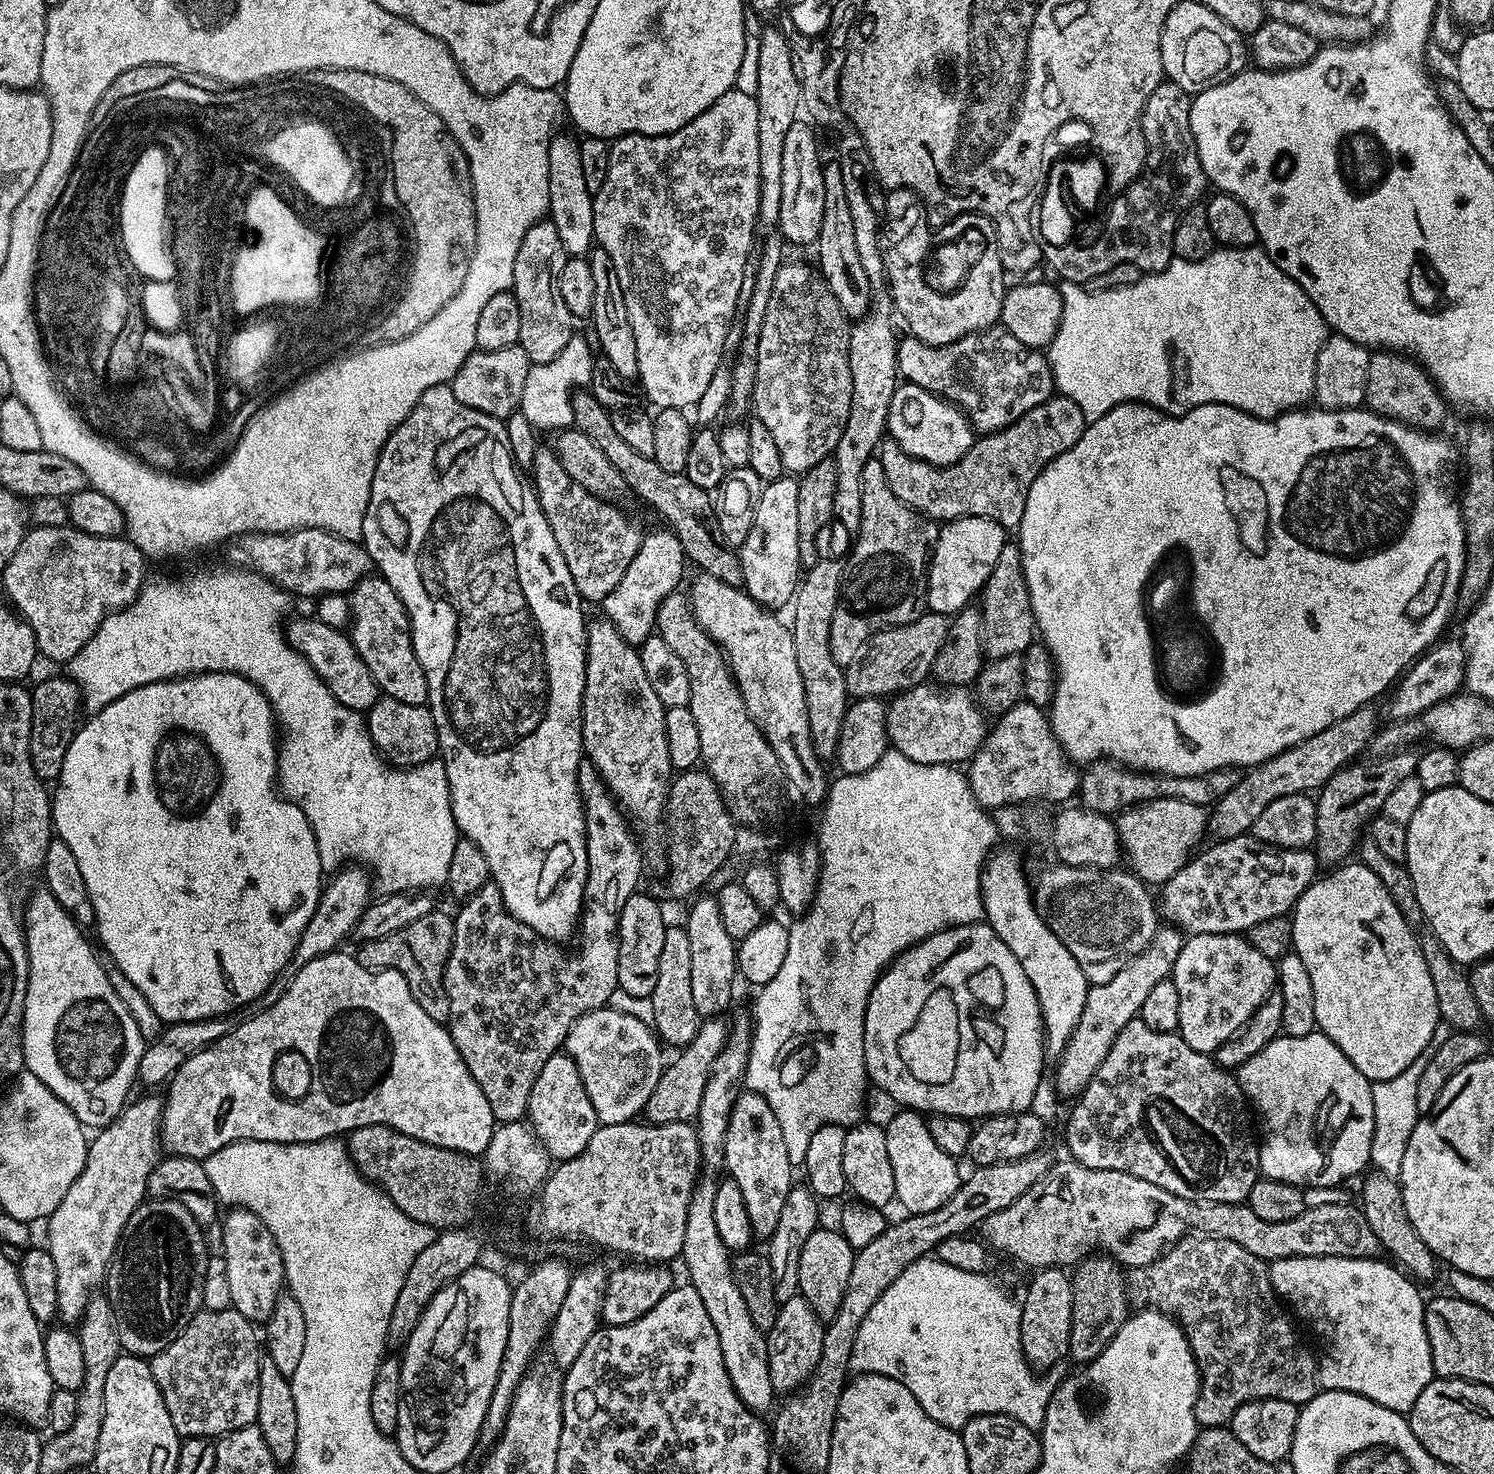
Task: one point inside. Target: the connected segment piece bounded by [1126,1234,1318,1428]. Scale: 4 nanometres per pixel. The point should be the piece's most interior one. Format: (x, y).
(1246, 1348)

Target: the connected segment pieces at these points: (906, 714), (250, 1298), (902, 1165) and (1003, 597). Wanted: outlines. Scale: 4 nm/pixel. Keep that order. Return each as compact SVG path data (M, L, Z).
M928 682L915 684L913 688L891 697L886 714L888 743L895 751L906 754L906 758L914 762L963 765L971 761L989 734L990 724L984 721L985 709L967 687L931 688L930 685Z
M232 1208L229 1213L220 1240L224 1243L222 1255L226 1262L226 1278L230 1282L232 1307L250 1321L266 1322L286 1284L278 1242L274 1242L274 1234L270 1234L266 1222L250 1209Z
M896 1110L883 1125L886 1134L886 1150L890 1154L890 1166L894 1169L894 1190L896 1200L905 1213L917 1216L930 1210L938 1210L958 1190L962 1171L957 1157L946 1154L938 1142L934 1142L928 1129L928 1121L915 1110Z
M1005 542L998 554L998 562L994 562L994 570L984 583L984 591L978 600L982 616L982 646L988 660L997 660L1003 656L1018 656L1024 653L1034 642L1037 635L1036 611L1030 606L1030 588L1026 586L1026 578L1022 566L1020 545L1016 542Z

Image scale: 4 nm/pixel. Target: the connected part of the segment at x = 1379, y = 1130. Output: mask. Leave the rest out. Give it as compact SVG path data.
M1431 1049L1423 1051L1414 1058L1414 1062L1395 1078L1375 1081L1372 1086L1371 1098L1374 1100L1374 1138L1371 1142L1371 1165L1387 1176L1399 1177L1403 1155L1406 1154L1406 1143L1409 1142L1414 1126L1420 1117L1417 1110L1418 1081L1426 1070L1432 1057Z

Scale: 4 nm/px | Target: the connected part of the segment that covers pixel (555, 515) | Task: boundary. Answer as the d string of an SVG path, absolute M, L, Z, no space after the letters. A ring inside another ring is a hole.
M537 447L530 478L540 499L540 509L546 514L546 522L550 522L550 530L554 530L554 542L558 542L558 550L562 550L566 566L570 566L570 578L574 578L581 601L603 602L614 586L622 582L626 566L630 566L634 554L638 554L642 532L615 508L615 503L601 500L578 486L578 482L562 470L562 462L551 447Z

